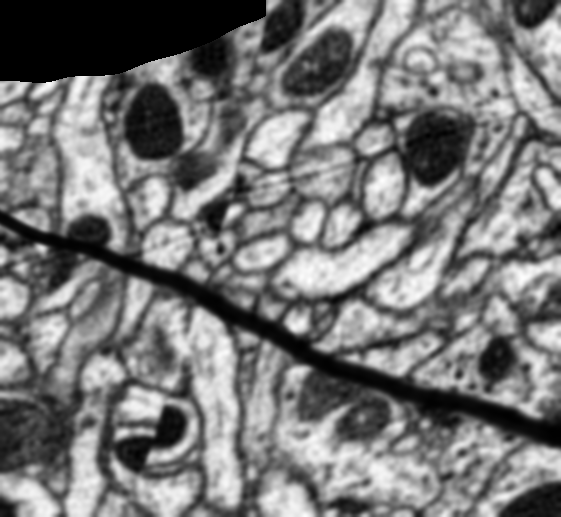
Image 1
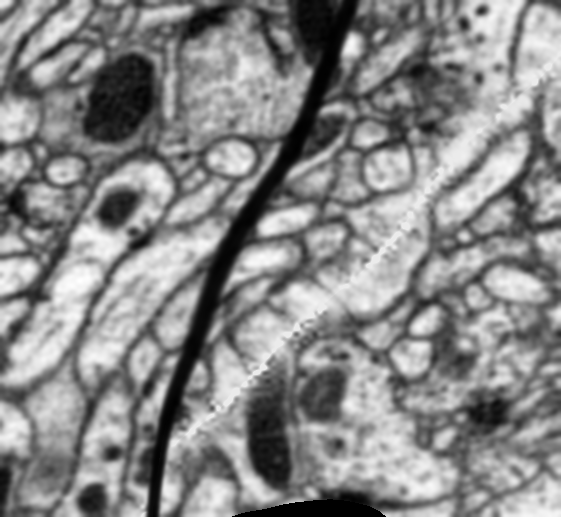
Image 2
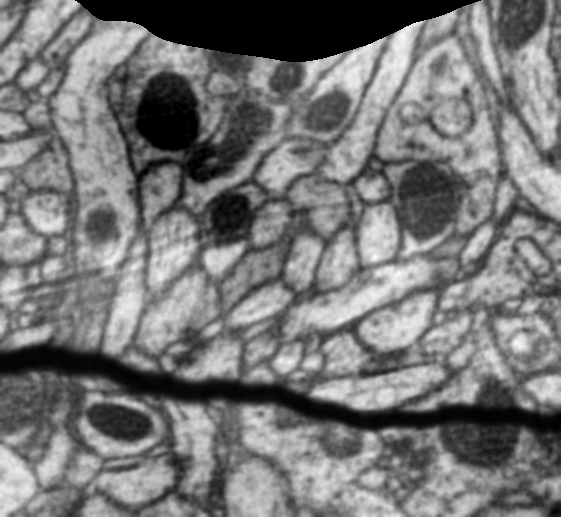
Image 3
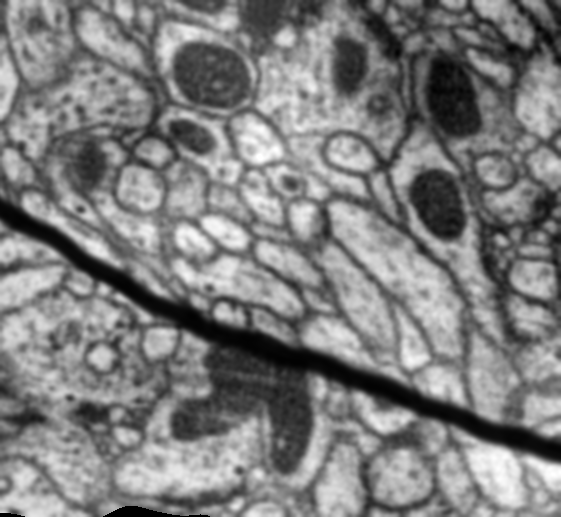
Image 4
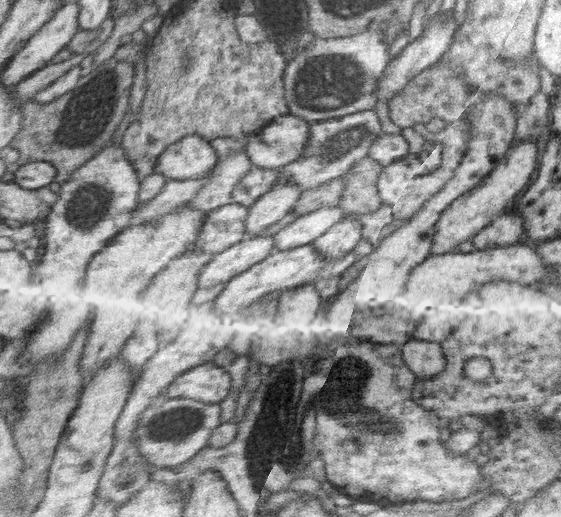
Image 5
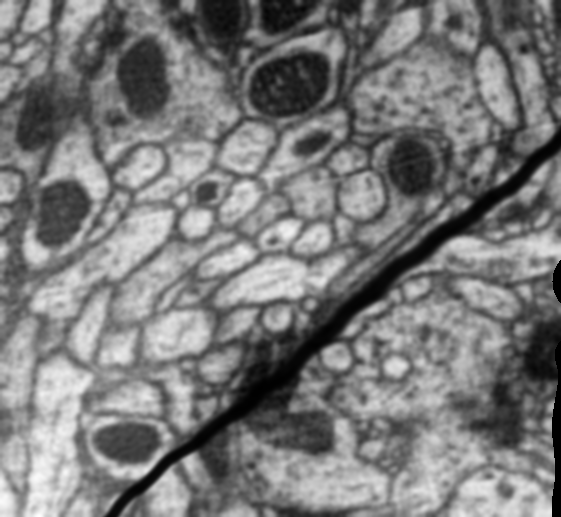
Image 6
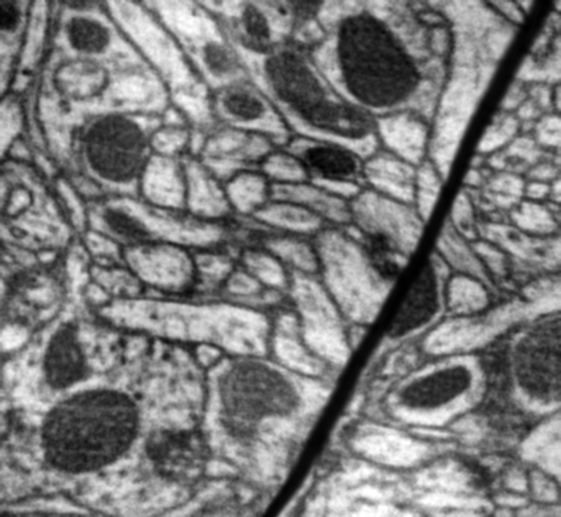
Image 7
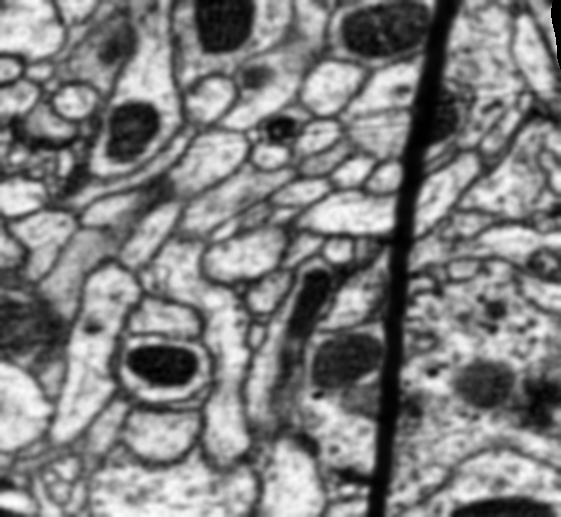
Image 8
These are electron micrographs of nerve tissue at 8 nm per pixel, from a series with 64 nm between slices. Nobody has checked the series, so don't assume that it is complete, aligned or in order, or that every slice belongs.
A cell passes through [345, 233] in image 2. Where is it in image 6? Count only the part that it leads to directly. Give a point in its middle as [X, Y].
[319, 241]

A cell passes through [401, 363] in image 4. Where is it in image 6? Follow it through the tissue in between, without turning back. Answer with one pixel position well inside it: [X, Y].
[84, 337]

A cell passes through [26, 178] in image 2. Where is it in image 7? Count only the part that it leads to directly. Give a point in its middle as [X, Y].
[551, 131]

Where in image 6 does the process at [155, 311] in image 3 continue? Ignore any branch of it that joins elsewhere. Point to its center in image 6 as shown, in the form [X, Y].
[135, 300]

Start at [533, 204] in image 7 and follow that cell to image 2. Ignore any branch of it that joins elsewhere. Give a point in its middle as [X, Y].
[10, 277]

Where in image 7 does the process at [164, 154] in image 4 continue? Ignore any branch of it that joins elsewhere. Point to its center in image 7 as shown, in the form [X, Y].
[168, 142]

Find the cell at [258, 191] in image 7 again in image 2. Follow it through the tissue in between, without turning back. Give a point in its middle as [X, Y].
[280, 223]

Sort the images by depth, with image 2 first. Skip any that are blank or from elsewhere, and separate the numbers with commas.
2, 5, 4, 6, 8, 1, 3, 7

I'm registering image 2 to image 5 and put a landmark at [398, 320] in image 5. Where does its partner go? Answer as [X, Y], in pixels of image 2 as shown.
[381, 323]

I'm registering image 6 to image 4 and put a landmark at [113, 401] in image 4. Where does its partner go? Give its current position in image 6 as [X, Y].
[388, 412]

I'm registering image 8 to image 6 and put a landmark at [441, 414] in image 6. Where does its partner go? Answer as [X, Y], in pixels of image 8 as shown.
[466, 393]

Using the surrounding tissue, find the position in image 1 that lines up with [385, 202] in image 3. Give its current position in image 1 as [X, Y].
[391, 150]

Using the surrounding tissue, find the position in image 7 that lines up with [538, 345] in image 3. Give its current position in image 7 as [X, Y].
[26, 297]

